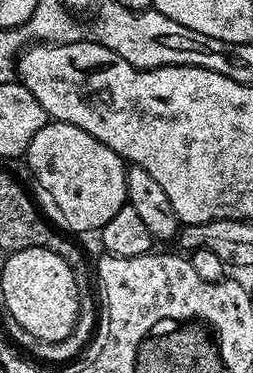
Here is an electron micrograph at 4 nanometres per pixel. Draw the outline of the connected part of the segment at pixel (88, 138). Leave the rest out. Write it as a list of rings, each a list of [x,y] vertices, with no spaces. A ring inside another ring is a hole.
[[[48,121],[27,146],[25,162],[31,166],[40,189],[47,191],[48,197],[55,202],[63,218],[62,226],[68,232],[98,232],[105,221],[111,220],[117,209],[127,203],[125,160],[97,141],[97,137],[85,133],[85,129],[77,129],[77,125]]]

